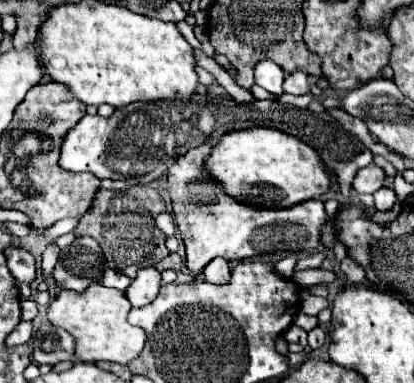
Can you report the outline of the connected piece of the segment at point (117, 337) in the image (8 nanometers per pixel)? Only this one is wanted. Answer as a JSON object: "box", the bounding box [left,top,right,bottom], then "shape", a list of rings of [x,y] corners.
{"box":[48,282,146,364],"shape":[[[94,282],[94,286],[88,286],[84,292],[60,290],[60,294],[48,306],[48,320],[54,326],[66,328],[76,338],[78,360],[82,362],[108,360],[128,364],[134,358],[138,358],[146,342],[146,332],[138,326],[128,324],[126,320],[130,308],[132,306],[124,292]]]}

